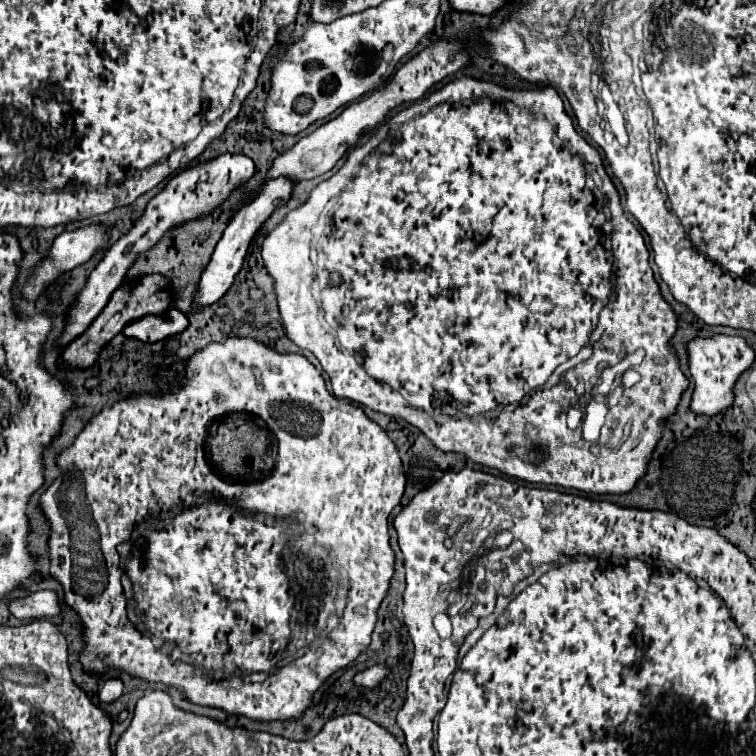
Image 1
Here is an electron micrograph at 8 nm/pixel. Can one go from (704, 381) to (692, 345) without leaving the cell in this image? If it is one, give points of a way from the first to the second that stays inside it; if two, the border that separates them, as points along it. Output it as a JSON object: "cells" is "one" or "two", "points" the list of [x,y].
{"cells":"one","points":[[703,381]]}

